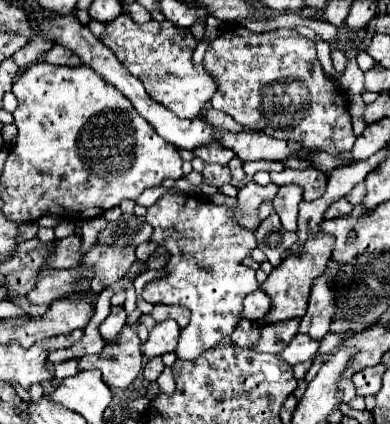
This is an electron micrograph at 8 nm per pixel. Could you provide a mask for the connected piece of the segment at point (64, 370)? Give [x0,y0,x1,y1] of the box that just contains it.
[52,361,78,385]

